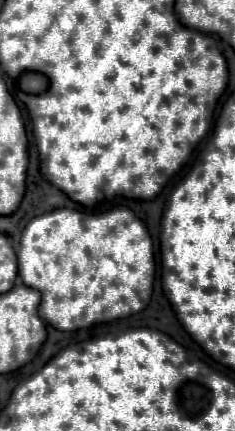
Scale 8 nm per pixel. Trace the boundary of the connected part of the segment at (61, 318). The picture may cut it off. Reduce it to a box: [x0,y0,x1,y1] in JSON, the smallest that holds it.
[19,206,155,330]

